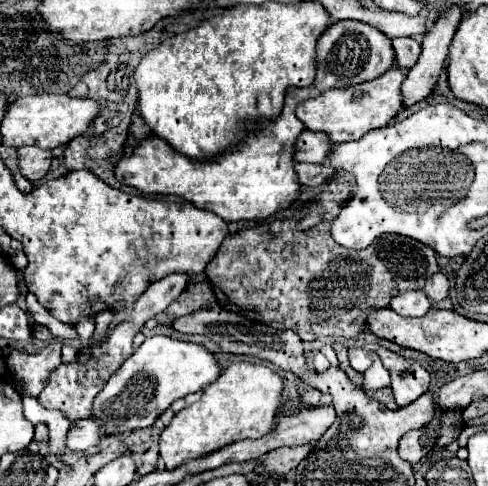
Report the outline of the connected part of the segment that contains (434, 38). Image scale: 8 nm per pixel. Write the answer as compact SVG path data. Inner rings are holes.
M454 4L446 16L438 18L436 24L426 30L424 42L422 42L422 54L416 66L408 70L400 88L404 108L410 108L416 102L428 98L436 88L438 76L446 62L450 40L458 28L460 18L462 18L462 6Z

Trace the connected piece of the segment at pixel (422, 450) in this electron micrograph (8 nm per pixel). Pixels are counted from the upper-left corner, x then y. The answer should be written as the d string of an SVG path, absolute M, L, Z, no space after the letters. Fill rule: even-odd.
M430 428L412 430L412 432L404 434L400 440L400 448L398 448L400 458L410 464L416 464L420 458L424 458L434 448L434 442L436 442L434 430L430 430Z

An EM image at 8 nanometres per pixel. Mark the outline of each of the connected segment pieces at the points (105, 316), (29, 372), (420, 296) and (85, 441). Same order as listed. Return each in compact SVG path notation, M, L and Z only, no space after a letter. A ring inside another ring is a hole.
M100 312L94 320L96 320L96 330L94 330L94 336L92 336L92 342L100 340L102 336L106 336L106 332L110 330L110 324L112 324L112 312Z
M60 342L44 344L42 350L36 354L24 354L24 352L12 352L8 356L8 366L14 378L22 380L26 384L26 390L30 396L38 396L44 386L50 380L50 374L62 364L60 360Z
M422 290L402 292L392 298L390 308L396 310L400 316L424 316L432 308L432 302Z
M92 418L86 420L78 420L70 426L68 434L66 434L66 448L70 452L84 452L92 446L98 446L102 440L100 436L100 428Z

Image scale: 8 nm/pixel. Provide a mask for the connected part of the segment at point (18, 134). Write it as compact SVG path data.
M34 94L22 96L12 102L2 120L2 144L20 146L40 146L52 150L56 146L68 144L76 134L84 134L88 122L98 114L98 102L88 98L70 98L62 94Z

